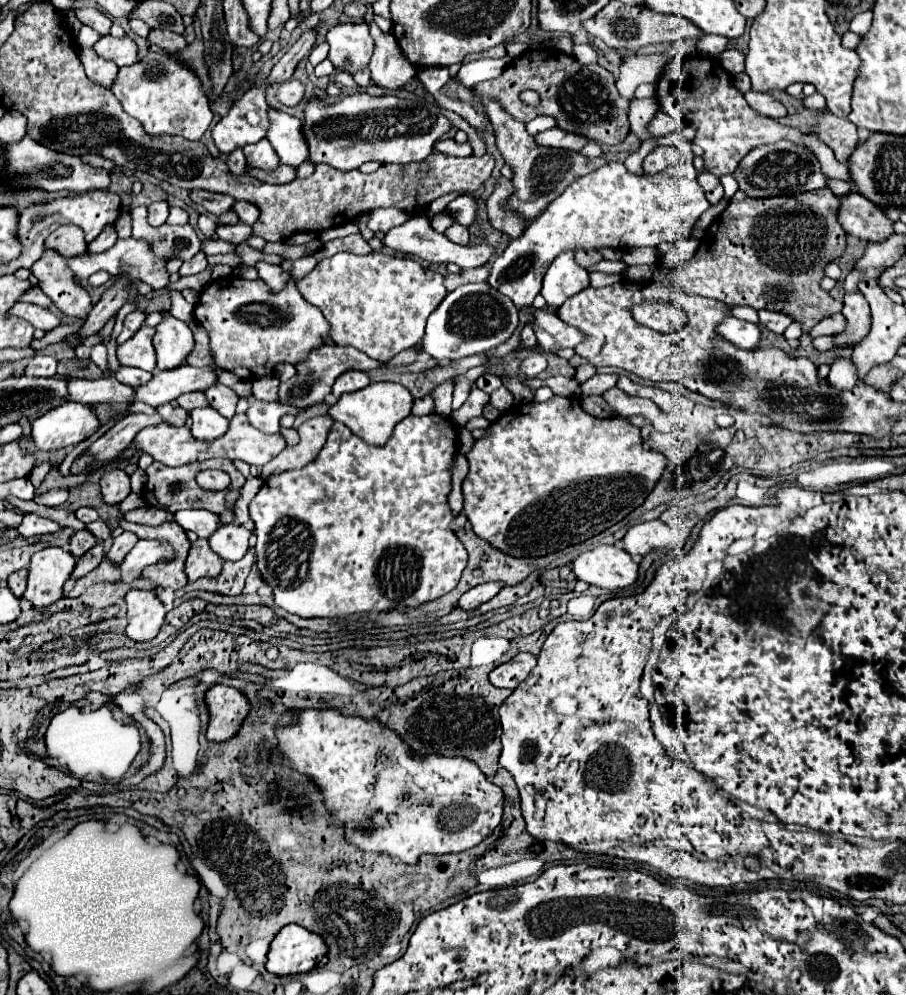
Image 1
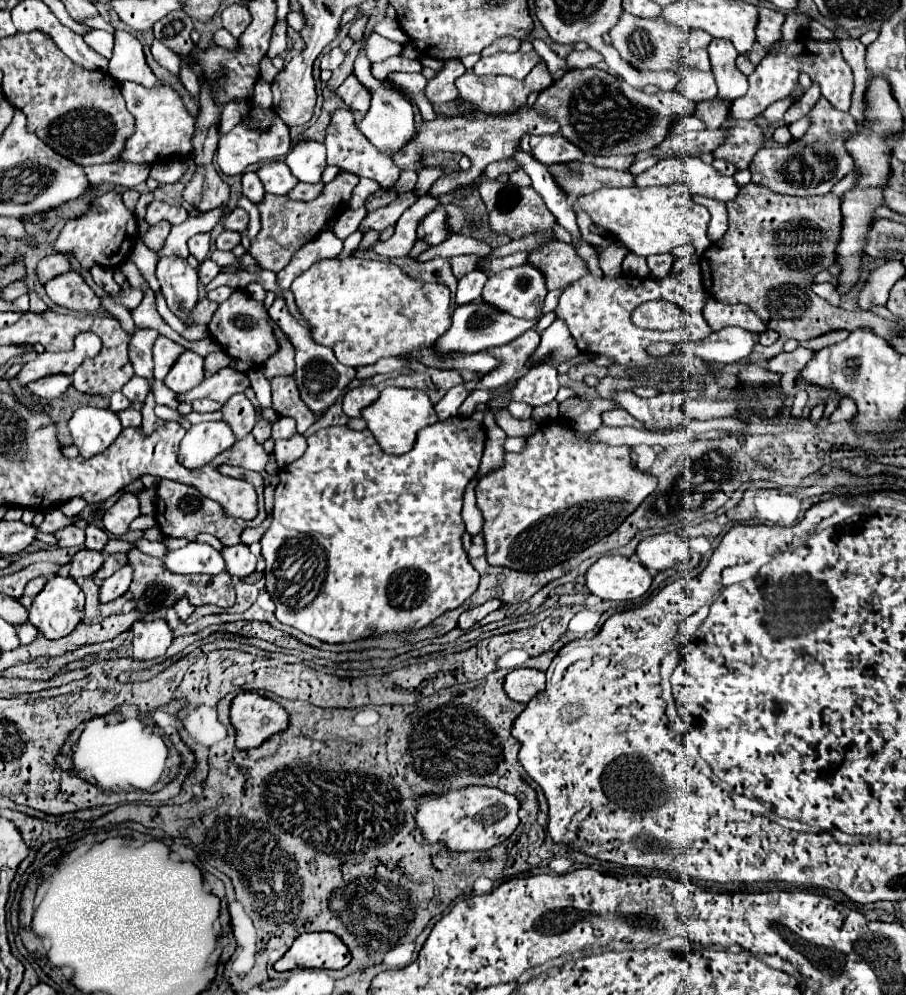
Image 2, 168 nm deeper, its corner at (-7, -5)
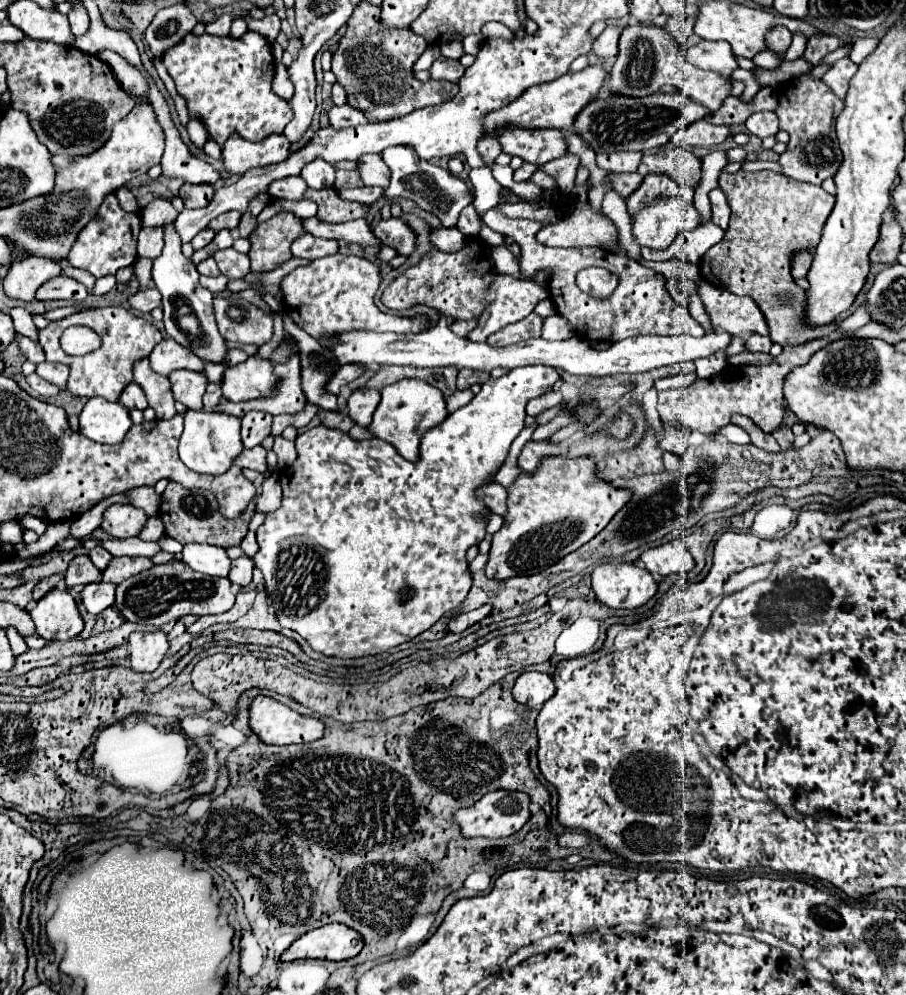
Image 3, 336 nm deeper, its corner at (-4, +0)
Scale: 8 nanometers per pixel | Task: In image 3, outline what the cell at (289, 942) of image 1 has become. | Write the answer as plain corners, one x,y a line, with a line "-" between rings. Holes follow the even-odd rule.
326,924
300,936
280,956
282,962
300,958
322,958
322,960
348,960
362,950
362,938
344,924

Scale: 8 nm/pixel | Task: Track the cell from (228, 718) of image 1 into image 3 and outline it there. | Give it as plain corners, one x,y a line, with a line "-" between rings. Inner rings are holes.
256,696
248,708
250,730
264,744
300,744
320,738
324,724
302,716
268,696

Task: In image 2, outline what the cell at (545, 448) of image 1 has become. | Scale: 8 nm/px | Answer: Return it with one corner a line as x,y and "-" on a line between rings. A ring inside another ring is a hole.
563,419
543,423
541,429
527,439
525,451
505,453
505,465
485,475
475,487
477,507
485,517
483,537
487,561
493,567
509,567
529,573
559,565
615,531
655,487
655,477
637,471
631,463
629,447
583,441

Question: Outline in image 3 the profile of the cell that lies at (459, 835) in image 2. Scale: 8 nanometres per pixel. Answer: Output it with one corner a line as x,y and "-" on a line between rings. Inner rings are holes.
494,790
484,794
478,802
474,802
468,808
458,808
454,814
454,820
460,826
460,832
464,838
504,838
510,836
514,832
518,832
526,820
530,818
530,810
528,810
528,802
530,798
524,792
508,792
508,790

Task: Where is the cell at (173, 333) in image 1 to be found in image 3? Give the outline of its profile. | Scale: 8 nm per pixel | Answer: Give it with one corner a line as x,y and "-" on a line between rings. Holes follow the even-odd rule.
174,370
168,376
174,392
174,400
182,402
184,406
192,410
202,408
202,396
208,384
208,378
204,372
194,372
194,370

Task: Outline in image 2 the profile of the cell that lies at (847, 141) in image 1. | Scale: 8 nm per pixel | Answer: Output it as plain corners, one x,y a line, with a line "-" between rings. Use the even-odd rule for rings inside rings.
821,97
809,111
809,119
811,125
799,141
793,141
777,149
771,147
757,151
749,165
753,173
753,183
759,183
783,195
813,197
829,193
837,181
841,181
847,173
853,171
855,163
845,149
845,141
853,137
857,129
857,121
853,119
853,115
831,107
831,103
825,97

